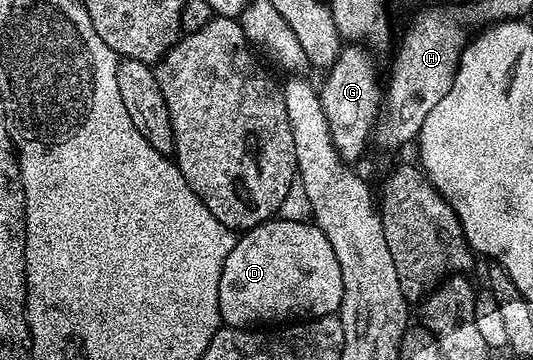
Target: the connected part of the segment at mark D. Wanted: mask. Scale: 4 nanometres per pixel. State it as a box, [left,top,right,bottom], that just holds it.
[219,220,343,328]

